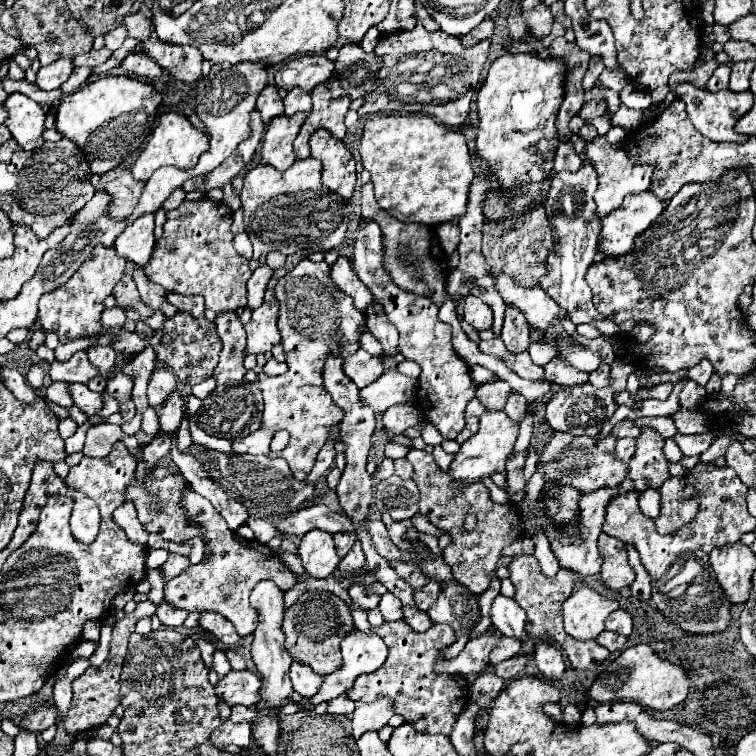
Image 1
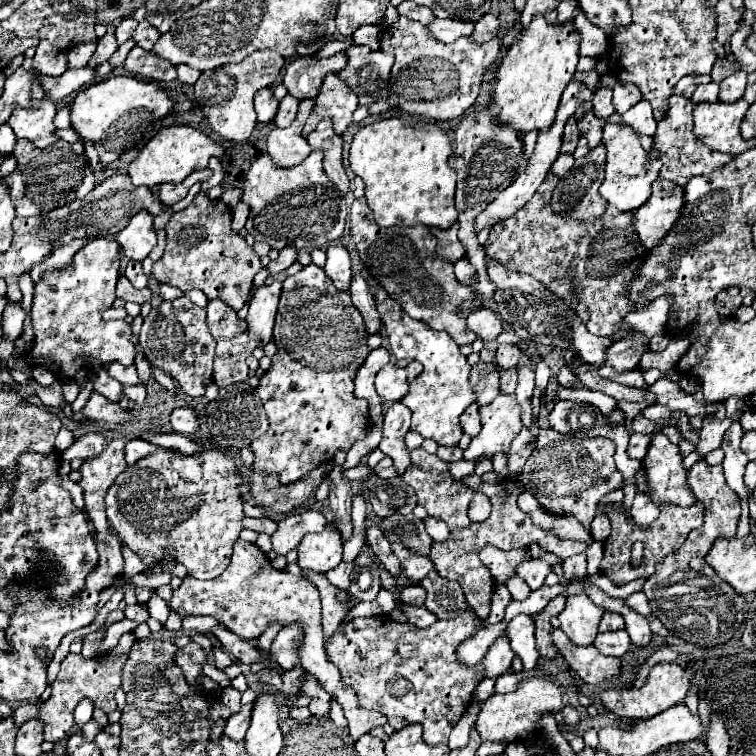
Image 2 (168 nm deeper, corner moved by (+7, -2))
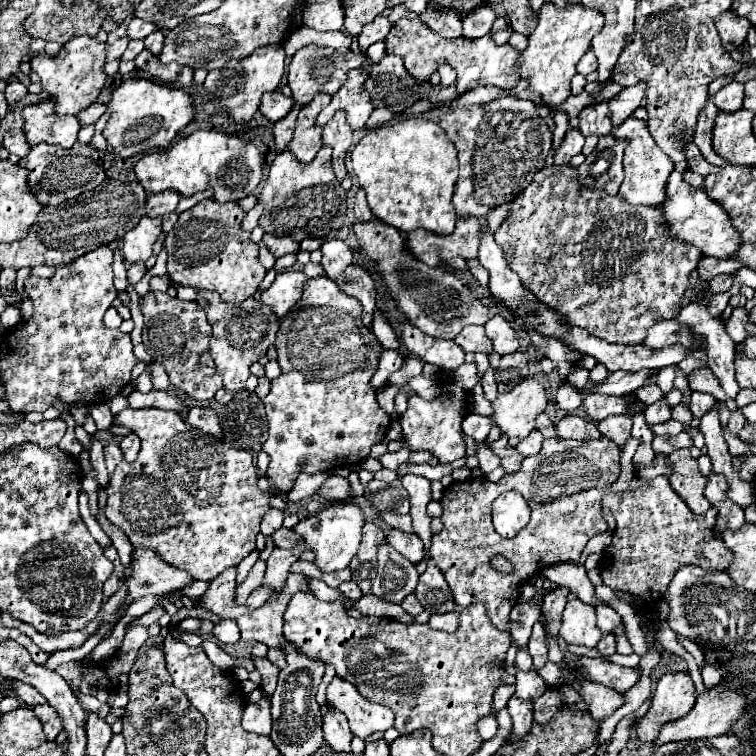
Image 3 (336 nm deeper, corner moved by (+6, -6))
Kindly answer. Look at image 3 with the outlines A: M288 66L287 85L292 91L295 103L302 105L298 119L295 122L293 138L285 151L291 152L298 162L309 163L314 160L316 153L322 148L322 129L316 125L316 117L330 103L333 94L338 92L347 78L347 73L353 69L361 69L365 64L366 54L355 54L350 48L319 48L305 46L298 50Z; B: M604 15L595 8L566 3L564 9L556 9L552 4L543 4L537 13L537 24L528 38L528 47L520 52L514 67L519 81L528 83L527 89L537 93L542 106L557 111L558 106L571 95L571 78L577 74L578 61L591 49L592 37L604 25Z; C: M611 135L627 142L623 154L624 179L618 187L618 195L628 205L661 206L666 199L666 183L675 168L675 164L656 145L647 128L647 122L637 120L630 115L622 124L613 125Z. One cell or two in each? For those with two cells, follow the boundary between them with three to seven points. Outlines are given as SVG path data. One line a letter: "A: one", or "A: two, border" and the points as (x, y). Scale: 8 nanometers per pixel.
A: two, border (330, 97), (326, 93), (319, 92), (302, 106)
B: one
C: one

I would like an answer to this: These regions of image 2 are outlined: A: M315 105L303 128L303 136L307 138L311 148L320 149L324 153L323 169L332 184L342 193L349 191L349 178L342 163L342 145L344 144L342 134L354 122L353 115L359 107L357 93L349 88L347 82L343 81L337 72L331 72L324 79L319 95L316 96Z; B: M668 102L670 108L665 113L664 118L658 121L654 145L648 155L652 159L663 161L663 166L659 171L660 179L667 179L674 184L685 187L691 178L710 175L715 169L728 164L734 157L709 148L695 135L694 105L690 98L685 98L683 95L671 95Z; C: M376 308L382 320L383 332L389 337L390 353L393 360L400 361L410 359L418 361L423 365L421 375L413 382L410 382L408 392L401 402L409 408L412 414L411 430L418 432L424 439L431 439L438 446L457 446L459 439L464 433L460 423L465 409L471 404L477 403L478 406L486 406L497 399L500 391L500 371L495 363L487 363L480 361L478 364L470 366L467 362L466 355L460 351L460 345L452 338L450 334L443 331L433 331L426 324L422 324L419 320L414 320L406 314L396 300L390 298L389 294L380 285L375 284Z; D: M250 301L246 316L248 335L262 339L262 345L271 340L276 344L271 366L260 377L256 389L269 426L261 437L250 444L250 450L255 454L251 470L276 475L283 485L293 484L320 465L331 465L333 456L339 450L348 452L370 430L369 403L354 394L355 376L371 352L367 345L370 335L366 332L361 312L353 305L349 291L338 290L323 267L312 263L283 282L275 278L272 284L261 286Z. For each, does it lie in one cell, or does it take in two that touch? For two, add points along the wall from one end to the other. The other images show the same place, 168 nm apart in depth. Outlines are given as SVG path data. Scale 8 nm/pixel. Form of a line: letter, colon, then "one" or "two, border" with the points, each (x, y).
A: two, border (340, 135), (332, 127), (332, 121), (328, 117), (324, 117), (306, 137)
B: one
C: two, border (471, 366), (469, 382), (475, 392), (476, 402)
D: two, border (283, 282), (271, 330), (272, 339)

